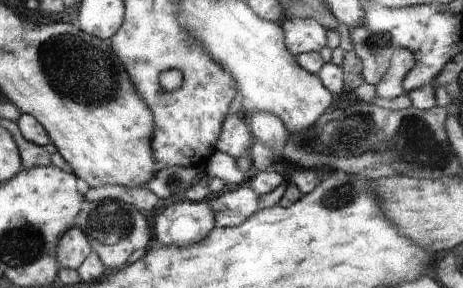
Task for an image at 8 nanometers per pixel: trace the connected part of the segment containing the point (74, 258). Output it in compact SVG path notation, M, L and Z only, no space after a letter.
M75 224L62 236L57 251L59 264L63 268L77 270L92 252L92 248L83 231Z

